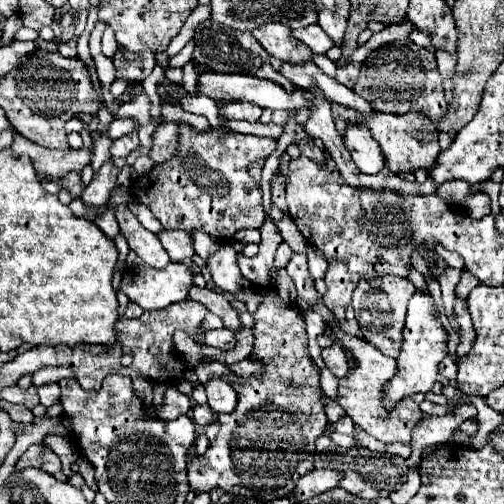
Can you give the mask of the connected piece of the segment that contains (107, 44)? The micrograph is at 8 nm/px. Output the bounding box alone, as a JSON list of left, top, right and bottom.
[101,24,119,59]

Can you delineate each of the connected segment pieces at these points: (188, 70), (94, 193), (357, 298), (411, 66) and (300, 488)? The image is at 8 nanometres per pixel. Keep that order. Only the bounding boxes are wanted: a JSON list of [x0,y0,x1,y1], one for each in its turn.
[[182,59,197,93],[81,160,117,206],[353,276,415,358],[353,38,449,122],[293,468,341,502]]

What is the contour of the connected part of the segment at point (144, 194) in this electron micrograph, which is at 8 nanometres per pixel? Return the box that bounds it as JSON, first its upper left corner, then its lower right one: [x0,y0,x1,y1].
[133,122,277,242]

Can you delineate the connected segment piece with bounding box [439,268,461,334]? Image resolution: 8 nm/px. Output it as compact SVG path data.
M449 268L447 274L443 274L443 276L439 278L441 292L443 292L443 314L447 316L451 328L453 328L457 334L459 334L461 330L459 330L459 324L457 324L457 318L455 318L455 312L453 312L453 302L457 300L457 298L455 298L455 286L457 286L457 282L459 282L459 276L461 276L459 270Z

